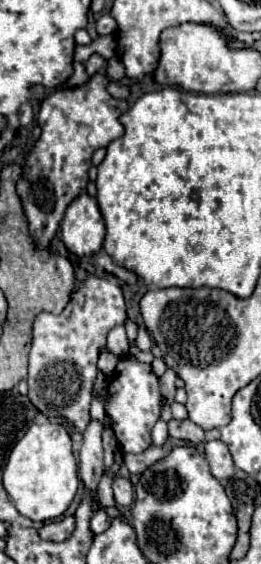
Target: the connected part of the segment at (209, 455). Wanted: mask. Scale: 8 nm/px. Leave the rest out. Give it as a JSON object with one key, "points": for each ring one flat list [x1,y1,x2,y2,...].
{"points":[[207,441,205,443,205,459,207,459,215,479,229,479,235,473,231,453,223,441]]}

